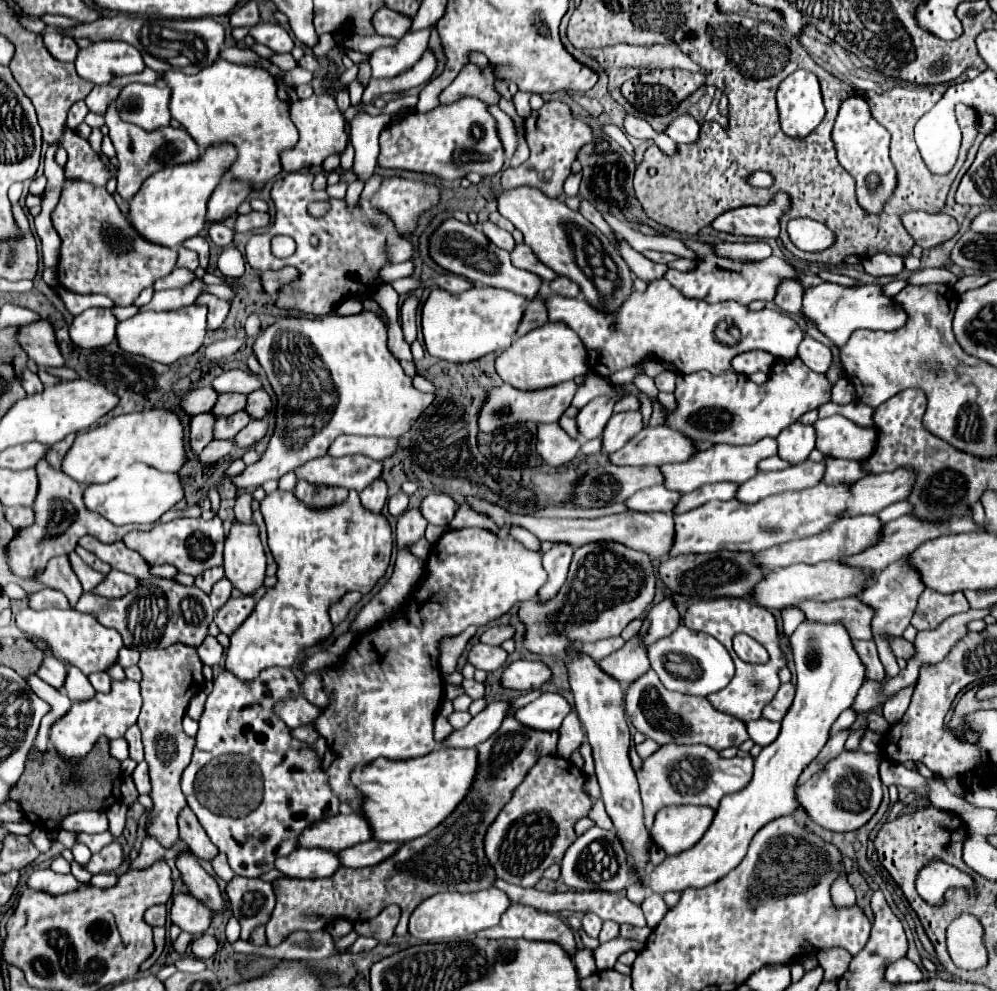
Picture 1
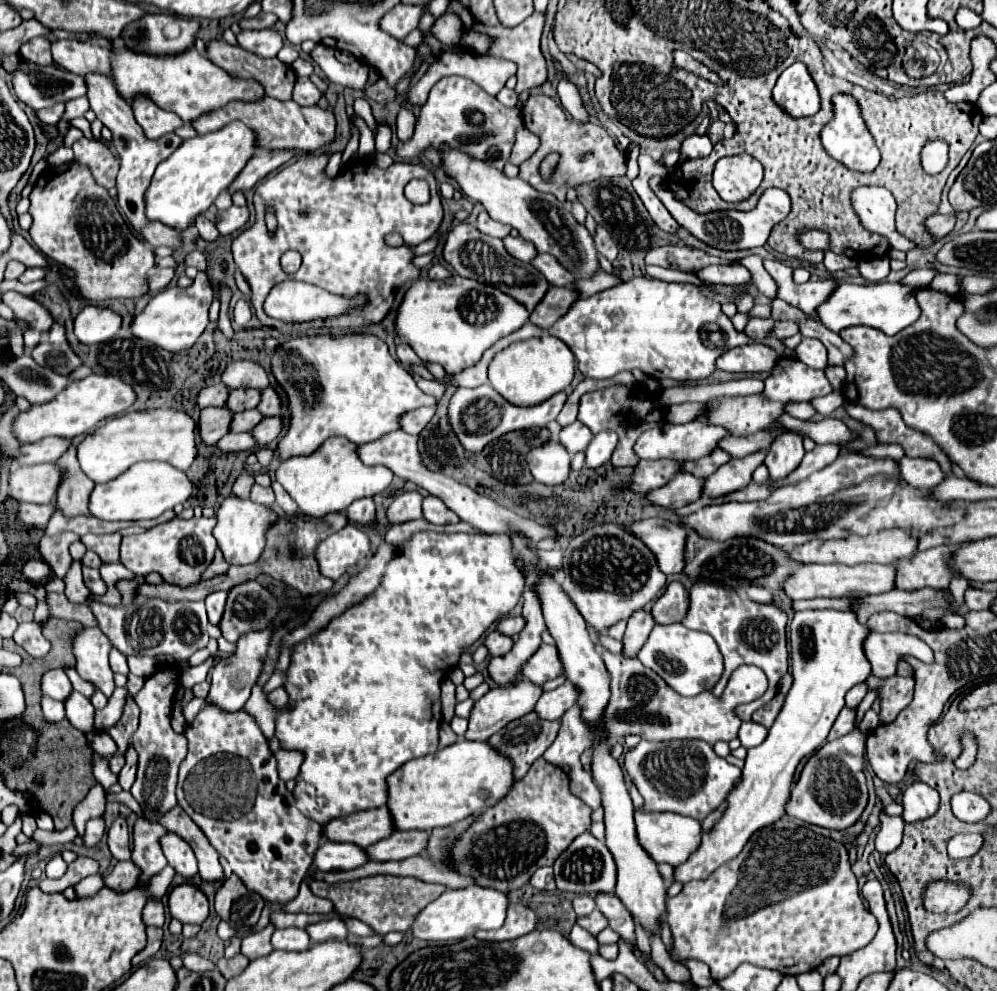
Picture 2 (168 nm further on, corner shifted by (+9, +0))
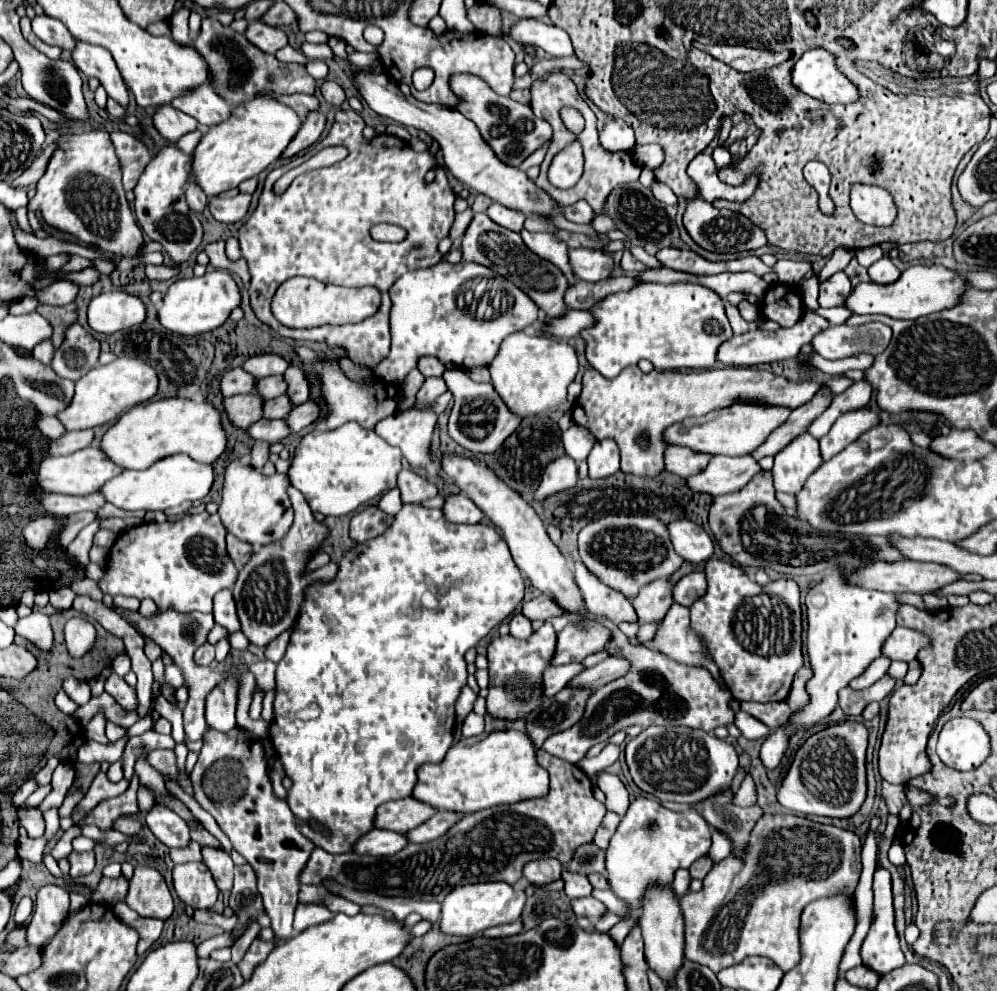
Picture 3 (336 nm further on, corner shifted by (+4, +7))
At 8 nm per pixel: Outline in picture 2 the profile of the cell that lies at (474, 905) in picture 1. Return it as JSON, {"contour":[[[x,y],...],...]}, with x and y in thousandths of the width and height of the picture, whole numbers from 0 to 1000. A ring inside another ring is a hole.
{"contour":[[[483,894],[447,898],[435,910],[431,910],[431,914],[427,914],[427,918],[419,920],[419,926],[415,926],[413,945],[432,953],[455,953],[457,949],[473,945],[477,938],[502,936],[508,926],[508,914],[510,914],[510,906],[508,906],[508,902],[504,902],[499,898],[491,898],[491,896],[483,896]]]}

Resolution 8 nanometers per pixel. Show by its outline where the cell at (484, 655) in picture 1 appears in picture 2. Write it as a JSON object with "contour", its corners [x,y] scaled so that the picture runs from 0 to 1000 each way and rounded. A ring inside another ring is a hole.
{"contour":[[[489,638],[485,644],[485,652],[489,654],[491,662],[504,662],[514,654],[514,646],[499,638]]]}

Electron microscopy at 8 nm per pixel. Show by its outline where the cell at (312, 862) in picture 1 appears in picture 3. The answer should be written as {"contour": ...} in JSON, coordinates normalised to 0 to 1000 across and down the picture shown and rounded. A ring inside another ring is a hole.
{"contour":[[[374,837],[368,843],[364,843],[358,853],[356,861],[362,863],[376,863],[376,865],[386,865],[386,863],[396,863],[408,853],[408,843],[398,841],[398,839],[388,839],[388,837]]]}

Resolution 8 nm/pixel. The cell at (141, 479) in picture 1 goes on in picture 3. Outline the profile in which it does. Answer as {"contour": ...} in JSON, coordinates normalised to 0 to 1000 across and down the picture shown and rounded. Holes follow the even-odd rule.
{"contour":[[[172,459],[161,463],[159,467],[153,467],[149,473],[143,475],[123,475],[115,483],[103,489],[103,499],[109,508],[135,516],[135,514],[145,514],[145,516],[168,516],[174,512],[188,512],[198,504],[204,504],[214,489],[214,471],[196,467],[196,463],[188,459]]]}

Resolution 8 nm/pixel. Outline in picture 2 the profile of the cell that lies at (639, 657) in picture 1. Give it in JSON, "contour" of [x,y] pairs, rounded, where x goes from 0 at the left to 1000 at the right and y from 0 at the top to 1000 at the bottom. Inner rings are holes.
{"contour":[[[646,616],[636,618],[630,624],[630,634],[628,634],[628,640],[624,644],[624,650],[626,650],[624,662],[638,664],[654,634],[656,634],[656,626],[652,624],[652,618],[646,618]]]}

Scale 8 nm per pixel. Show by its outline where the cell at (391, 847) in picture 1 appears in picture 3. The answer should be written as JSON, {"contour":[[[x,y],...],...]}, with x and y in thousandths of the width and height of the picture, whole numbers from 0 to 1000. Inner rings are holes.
{"contour":[[[438,818],[430,828],[426,828],[424,832],[416,835],[414,839],[408,841],[412,851],[426,851],[426,849],[436,849],[442,843],[446,843],[458,828],[462,826],[460,820],[454,818]]]}

